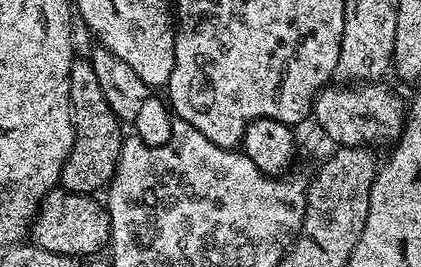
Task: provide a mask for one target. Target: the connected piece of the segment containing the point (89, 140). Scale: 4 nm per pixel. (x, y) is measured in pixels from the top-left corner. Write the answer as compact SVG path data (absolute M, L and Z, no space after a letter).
M75 57L70 69L70 111L74 125L74 143L62 169L60 186L67 194L94 196L105 191L114 178L124 141L124 126L112 112L108 96L104 96L104 88L100 88L96 68L85 58Z

